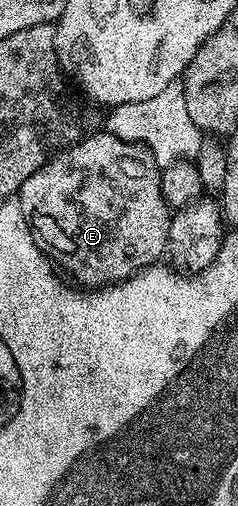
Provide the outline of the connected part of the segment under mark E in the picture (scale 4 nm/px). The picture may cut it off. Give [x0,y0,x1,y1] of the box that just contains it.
[17,132,173,283]

